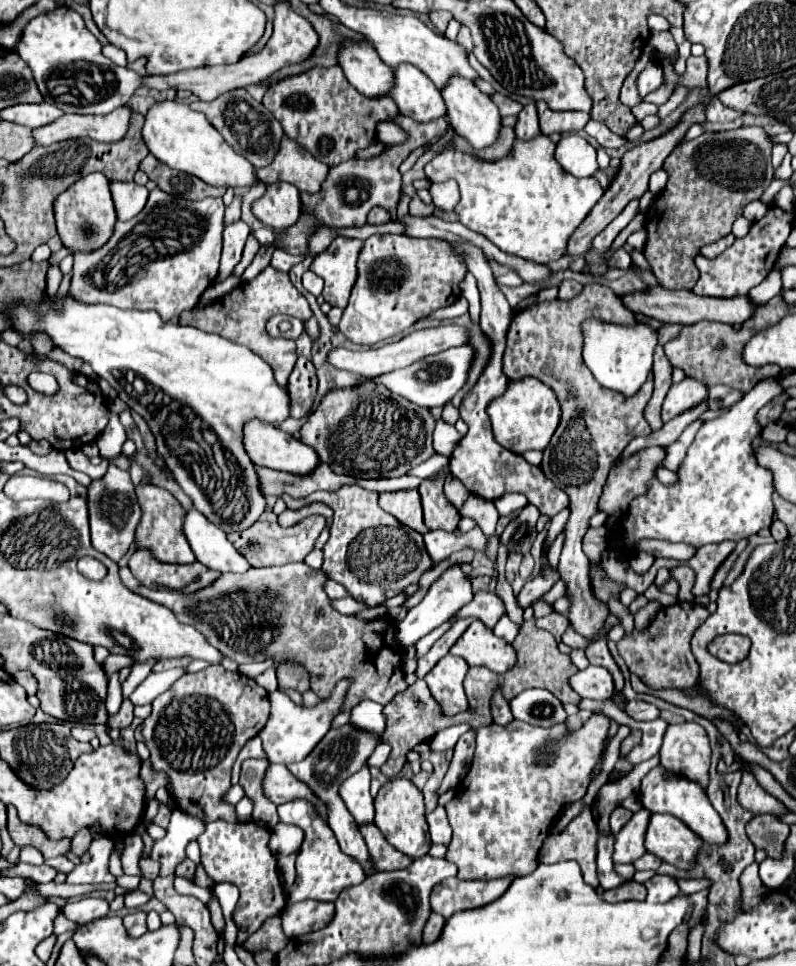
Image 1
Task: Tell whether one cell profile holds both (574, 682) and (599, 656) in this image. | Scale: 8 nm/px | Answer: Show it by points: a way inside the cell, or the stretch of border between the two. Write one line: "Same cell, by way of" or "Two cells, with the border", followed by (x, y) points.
Two cells, with the border (590, 665), (606, 668), (613, 677), (613, 682), (616, 689)

